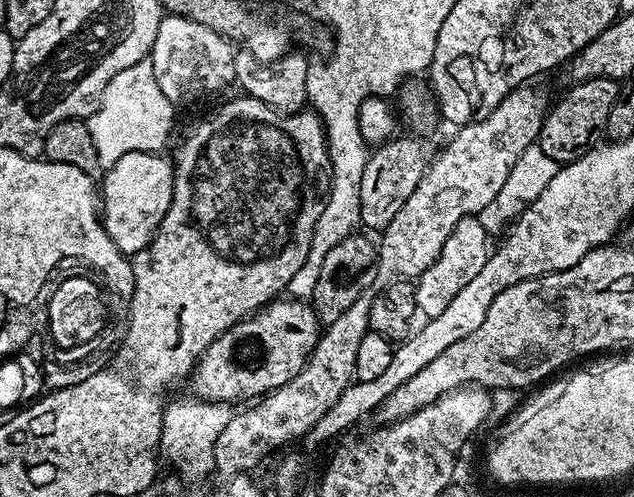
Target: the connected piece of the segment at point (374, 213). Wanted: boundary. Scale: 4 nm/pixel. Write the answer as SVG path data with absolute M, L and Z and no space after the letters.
M414 136L395 137L371 151L360 183L360 223L365 229L383 230L390 226L394 215L402 210L403 203L410 198L428 165L435 159L435 153L436 146L428 139Z

